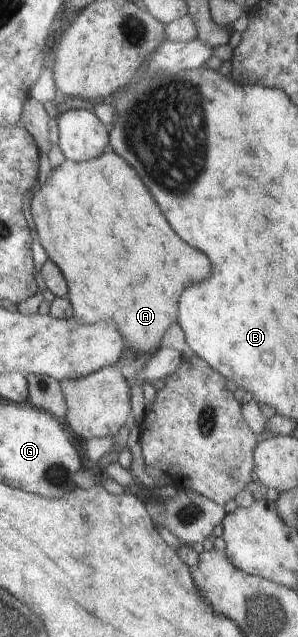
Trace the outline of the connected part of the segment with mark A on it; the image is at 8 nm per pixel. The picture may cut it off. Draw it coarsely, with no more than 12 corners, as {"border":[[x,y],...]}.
{"border":[[117,151],[34,195],[75,317],[151,355],[207,281]]}

